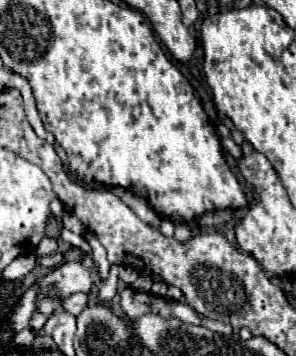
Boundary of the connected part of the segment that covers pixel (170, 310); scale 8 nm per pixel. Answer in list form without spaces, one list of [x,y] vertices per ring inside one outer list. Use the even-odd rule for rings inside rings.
[[[125,287],[121,293],[121,309],[127,315],[127,319],[135,321],[141,315],[153,313],[153,315],[161,315],[165,319],[181,319],[183,323],[191,323],[191,325],[201,325],[207,327],[211,331],[217,331],[221,335],[231,335],[231,327],[221,323],[221,321],[211,321],[205,317],[199,317],[189,305],[181,303],[181,301],[173,301],[173,299],[165,299],[153,293],[143,293],[143,291],[135,291],[131,287]]]

